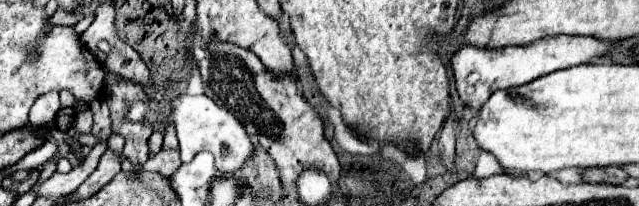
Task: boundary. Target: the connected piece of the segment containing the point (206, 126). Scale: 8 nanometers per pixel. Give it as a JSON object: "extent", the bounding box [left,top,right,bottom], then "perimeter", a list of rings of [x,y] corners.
{"extent":[127,93,257,177],"perimeter":[[[181,93],[179,97],[173,99],[173,103],[155,103],[155,101],[133,103],[129,107],[127,119],[139,121],[143,117],[147,121],[153,121],[155,117],[157,119],[169,117],[175,123],[177,139],[179,139],[179,155],[181,155],[183,163],[189,163],[195,157],[195,153],[209,151],[215,157],[215,169],[219,173],[223,173],[223,177],[233,177],[233,175],[241,175],[239,171],[253,157],[253,149],[255,149],[257,141],[251,135],[247,135],[243,123],[233,113],[219,107],[213,99],[209,99],[205,95]]]}

